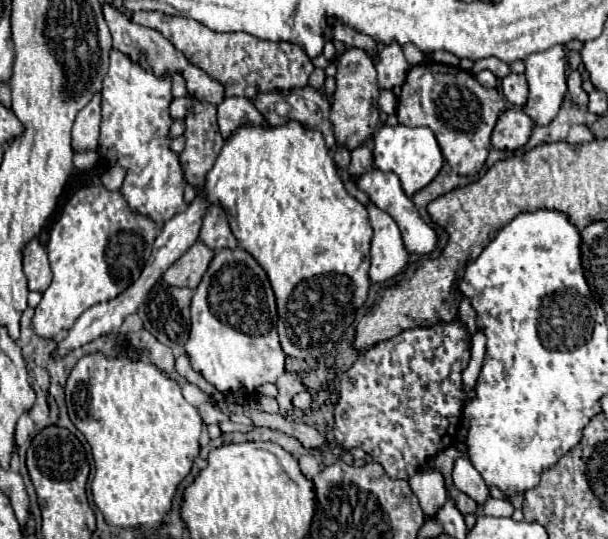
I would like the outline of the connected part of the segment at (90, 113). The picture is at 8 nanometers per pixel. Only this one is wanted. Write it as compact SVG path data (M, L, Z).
M93 96L93 100L77 114L73 124L73 150L95 150L99 140L99 124L101 124L101 96Z

